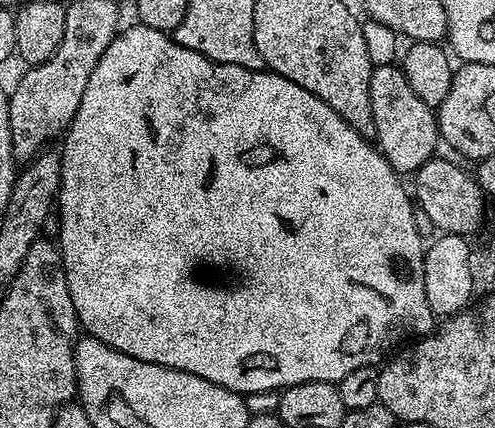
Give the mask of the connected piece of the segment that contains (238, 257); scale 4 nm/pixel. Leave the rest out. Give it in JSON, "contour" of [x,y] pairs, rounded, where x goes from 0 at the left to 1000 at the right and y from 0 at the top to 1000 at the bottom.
{"contour":[[[269,54],[267,61],[244,65],[234,89],[206,119],[206,138],[198,138],[198,157],[182,175],[182,194],[174,194],[174,215],[166,220],[166,241],[158,241],[158,259],[149,278],[137,290],[127,313],[129,348],[119,350],[121,360],[121,446],[117,453],[117,498],[121,488],[121,563],[117,579],[121,600],[129,607],[133,633],[133,661],[141,680],[141,699],[149,708],[149,727],[160,766],[176,785],[198,792],[271,839],[287,839],[295,848],[311,848],[345,862],[366,862],[378,871],[400,876],[408,886],[424,886],[424,895],[440,895],[465,914],[499,923],[521,914],[545,914],[556,909],[572,914],[584,900],[618,895],[620,890],[669,890],[685,895],[707,867],[723,867],[723,857],[760,853],[778,841],[776,822],[782,815],[798,818],[810,804],[822,778],[834,778],[834,790],[846,792],[865,785],[877,769],[877,743],[869,717],[861,708],[861,605],[857,584],[861,561],[848,547],[848,526],[840,519],[842,491],[836,486],[834,463],[816,444],[810,407],[800,393],[778,371],[774,357],[745,322],[733,320],[721,301],[675,250],[651,241],[642,222],[618,213],[618,203],[602,203],[586,185],[570,175],[535,166],[533,161],[499,161],[479,152],[451,152],[438,143],[416,138],[416,129],[400,129],[400,119],[384,119],[384,110],[368,110],[337,75],[307,70],[299,61]]]}

